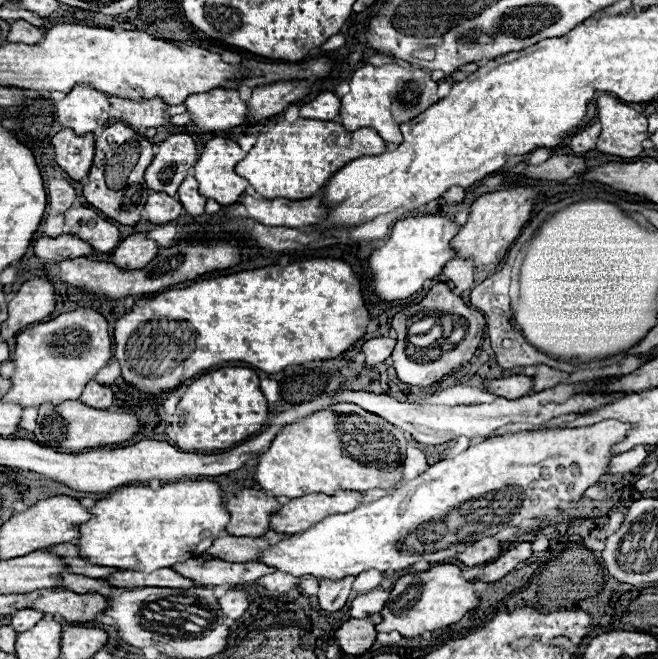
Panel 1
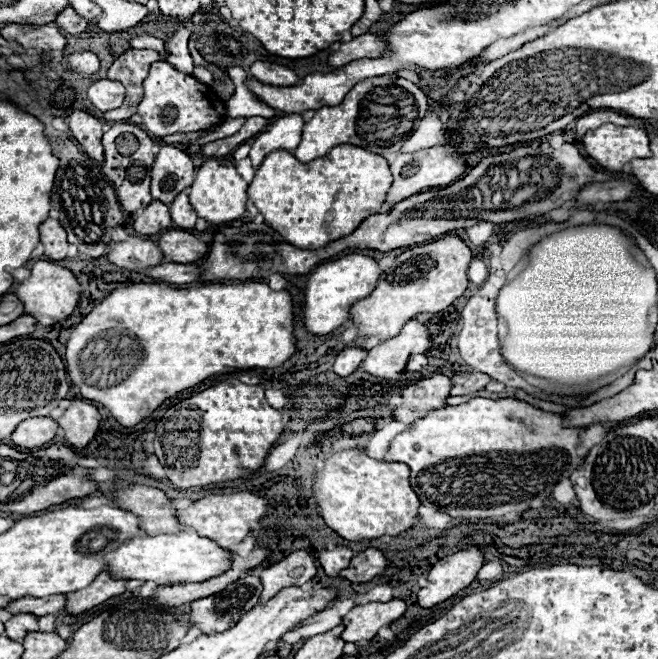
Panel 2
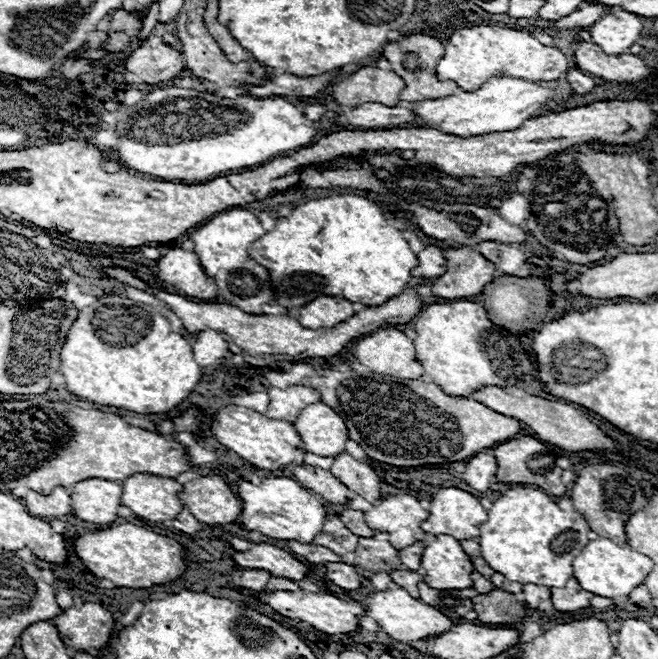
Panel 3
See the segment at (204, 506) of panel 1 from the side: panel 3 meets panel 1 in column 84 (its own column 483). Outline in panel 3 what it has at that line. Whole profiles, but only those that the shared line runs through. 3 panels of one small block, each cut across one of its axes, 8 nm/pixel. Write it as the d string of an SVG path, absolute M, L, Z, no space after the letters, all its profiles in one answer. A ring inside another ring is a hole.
M514 486L498 496L498 500L494 500L492 508L488 510L488 520L480 524L478 544L486 564L504 578L520 584L562 588L566 580L572 578L574 554L552 550L552 542L566 532L576 536L578 542L574 542L574 546L578 552L590 540L590 528L578 512L560 510L558 504L540 490Z

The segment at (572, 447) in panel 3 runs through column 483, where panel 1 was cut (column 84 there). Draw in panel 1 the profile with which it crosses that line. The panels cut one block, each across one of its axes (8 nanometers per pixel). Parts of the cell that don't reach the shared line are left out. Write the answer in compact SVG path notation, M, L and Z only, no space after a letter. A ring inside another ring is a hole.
M90 380L80 396L80 402L92 406L92 408L108 408L114 402L114 392L106 384L98 384Z

